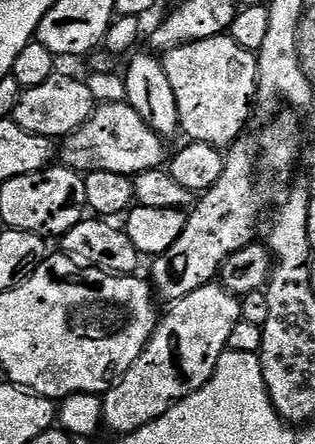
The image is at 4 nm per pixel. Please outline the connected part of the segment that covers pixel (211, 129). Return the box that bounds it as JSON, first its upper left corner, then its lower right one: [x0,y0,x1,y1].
[162,34,258,148]

